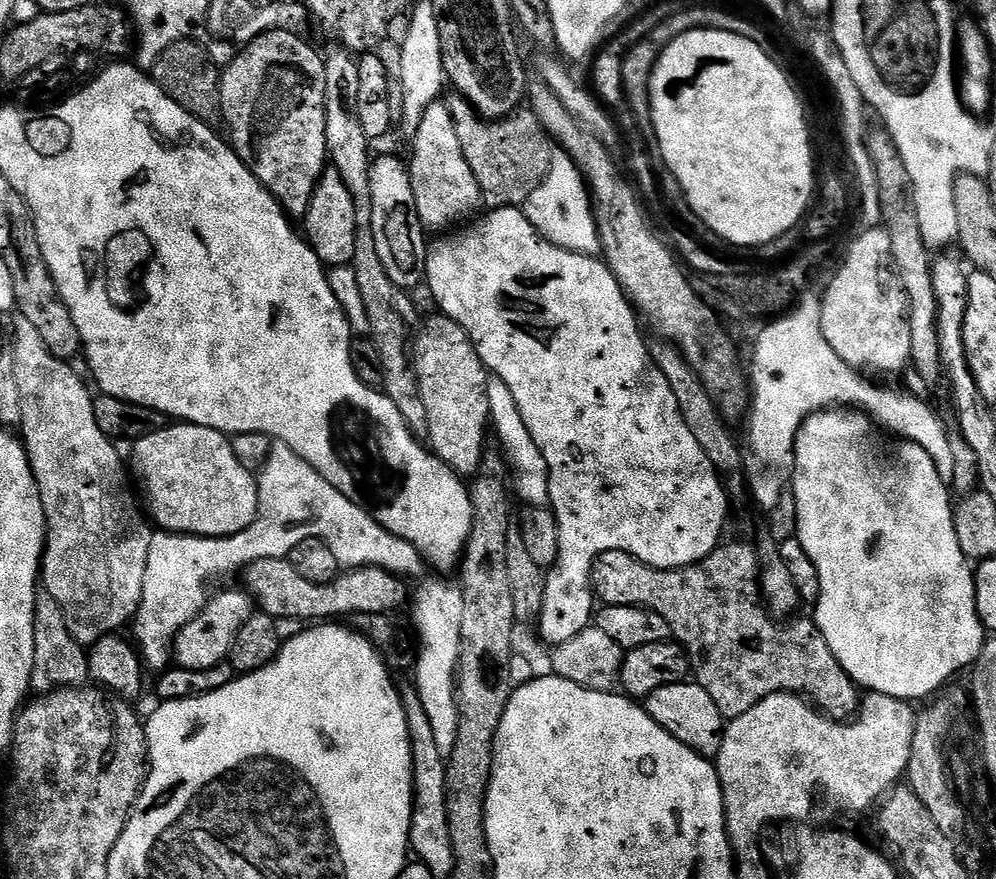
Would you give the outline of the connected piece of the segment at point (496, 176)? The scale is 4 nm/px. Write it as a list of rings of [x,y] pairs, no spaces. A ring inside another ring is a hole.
[[[456,94],[453,97],[453,100],[447,101],[448,109],[454,118],[454,126],[458,130],[458,142],[462,142],[462,154],[474,178],[480,184],[483,203],[489,204],[487,207],[492,210],[523,206],[530,198],[530,194],[534,194],[536,187],[546,178],[546,174],[554,163],[553,145],[540,127],[539,120],[530,110],[517,111],[511,116],[504,117],[503,120],[485,120],[483,116],[476,115],[476,111],[463,96]]]

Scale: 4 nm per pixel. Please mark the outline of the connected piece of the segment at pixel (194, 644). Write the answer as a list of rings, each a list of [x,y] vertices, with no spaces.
[[[239,591],[224,592],[221,596],[213,595],[204,609],[180,628],[179,634],[170,645],[175,667],[186,670],[210,670],[229,659],[233,644],[241,630],[249,623],[248,615],[251,614],[252,608],[254,612],[252,597],[247,591]]]

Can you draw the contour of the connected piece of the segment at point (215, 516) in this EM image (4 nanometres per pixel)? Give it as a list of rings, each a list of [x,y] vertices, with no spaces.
[[[172,422],[167,426],[161,426],[155,432],[139,437],[135,441],[136,444],[132,448],[132,464],[130,460],[130,468],[136,471],[138,479],[144,483],[144,492],[148,495],[148,512],[147,515],[153,521],[157,520],[161,525],[159,526],[163,531],[179,534],[181,536],[233,536],[248,527],[256,521],[256,513],[260,507],[260,493],[258,491],[258,480],[253,473],[247,472],[243,466],[238,462],[238,458],[232,455],[231,451],[219,448],[216,444],[208,444],[208,436],[210,437],[209,429],[198,426],[197,424],[186,424],[183,422]]]

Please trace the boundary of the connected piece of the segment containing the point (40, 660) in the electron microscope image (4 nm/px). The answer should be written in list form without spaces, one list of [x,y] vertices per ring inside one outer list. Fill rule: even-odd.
[[[46,590],[36,593],[36,613],[34,614],[34,670],[31,691],[47,694],[63,688],[75,688],[89,679],[88,652],[79,644],[66,626],[66,618]]]

